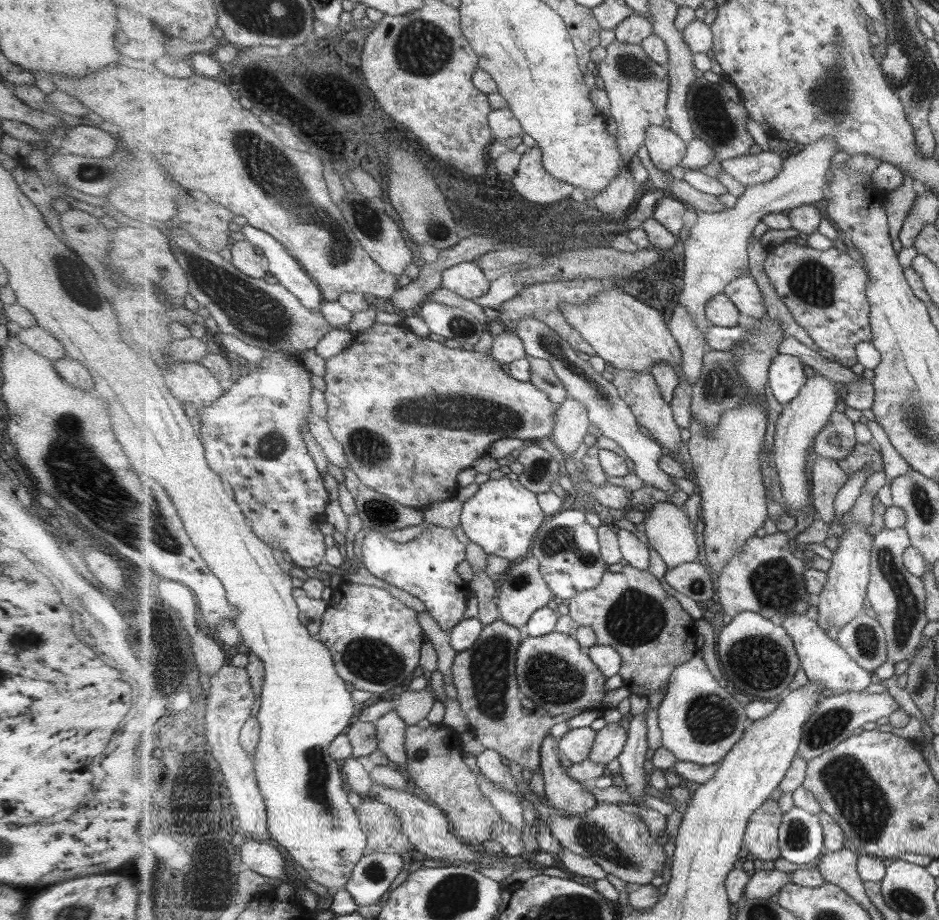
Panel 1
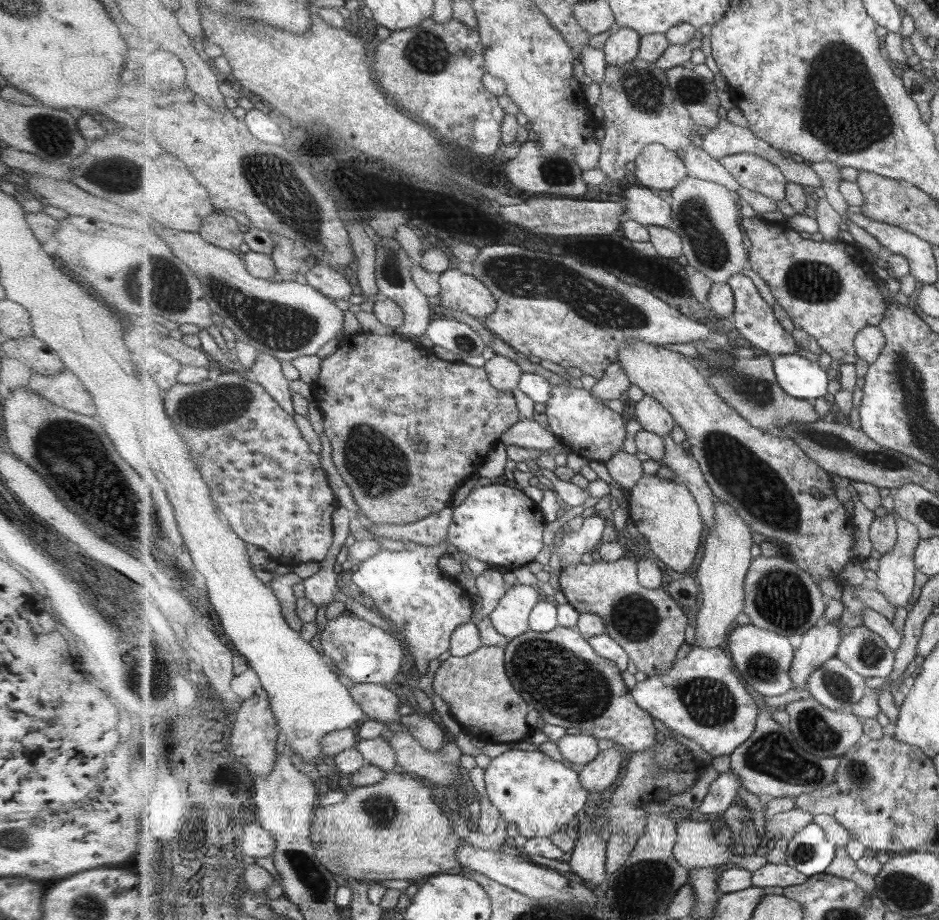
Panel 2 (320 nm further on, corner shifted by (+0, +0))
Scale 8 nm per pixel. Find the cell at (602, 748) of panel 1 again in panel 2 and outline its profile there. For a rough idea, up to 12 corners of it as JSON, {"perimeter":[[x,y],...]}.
{"perimeter":[[619,750],[602,751],[580,767],[588,792],[602,793],[621,774]]}

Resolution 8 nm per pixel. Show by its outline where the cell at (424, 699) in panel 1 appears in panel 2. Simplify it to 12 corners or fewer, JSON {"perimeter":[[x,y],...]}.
{"perimeter":[[429,715],[401,717],[428,751],[441,750],[447,736]]}

